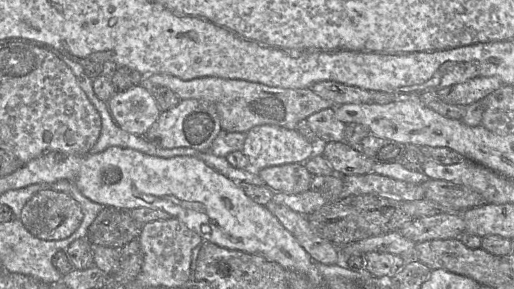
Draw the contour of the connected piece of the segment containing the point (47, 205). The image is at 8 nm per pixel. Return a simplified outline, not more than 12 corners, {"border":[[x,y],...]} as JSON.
{"border":[[43,189],[19,220],[45,241],[68,238],[80,226],[80,204]]}

